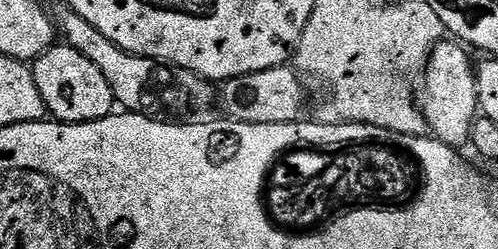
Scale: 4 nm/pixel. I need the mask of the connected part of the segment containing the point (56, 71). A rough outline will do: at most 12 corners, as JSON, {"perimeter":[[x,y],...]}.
{"perimeter":[[67,45],[34,60],[34,85],[56,123],[113,114],[98,65]]}

